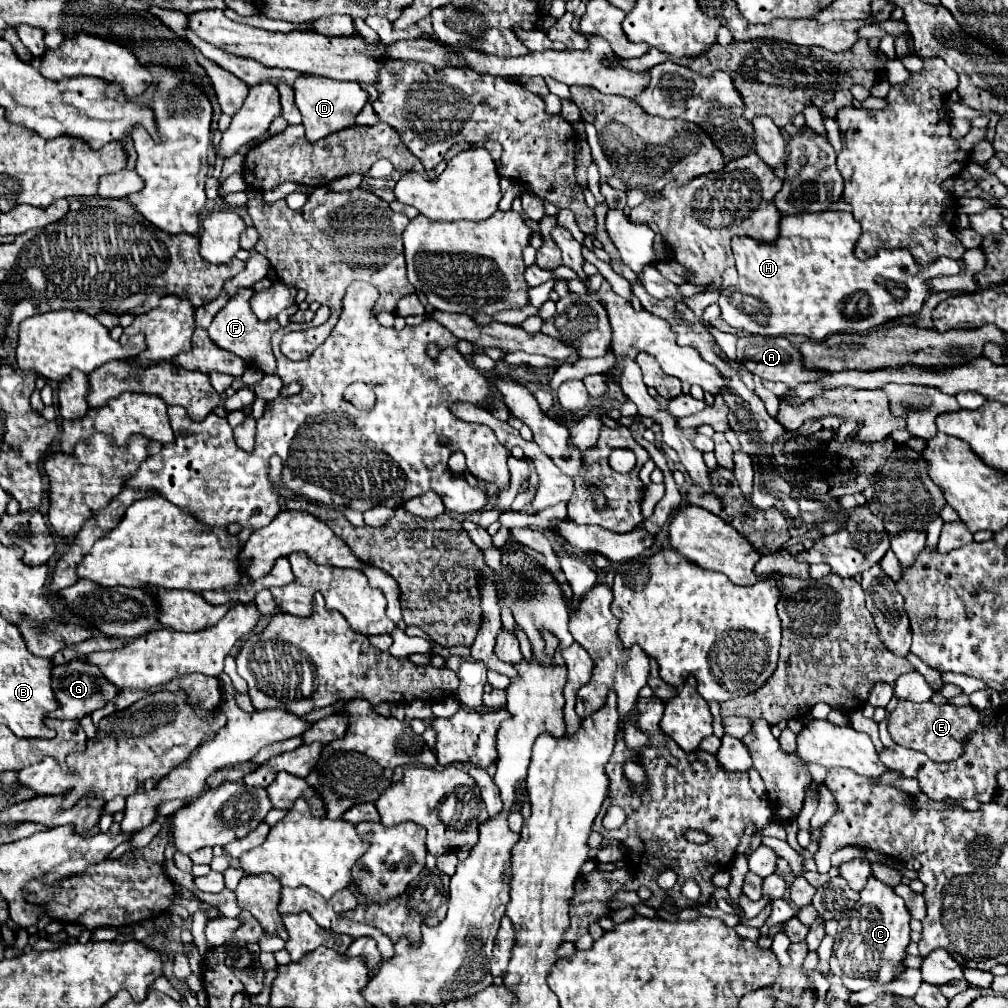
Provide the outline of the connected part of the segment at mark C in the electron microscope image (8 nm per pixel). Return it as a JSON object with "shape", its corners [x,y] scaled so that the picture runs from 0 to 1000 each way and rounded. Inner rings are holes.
{"shape":[[[862,870],[862,876],[854,884],[854,892],[846,902],[844,912],[832,916],[826,949],[822,953],[824,963],[832,967],[836,977],[844,983],[856,981],[856,973],[884,973],[894,965],[892,953],[898,949],[898,939],[902,938],[902,914],[902,902],[898,894],[888,888],[886,880],[868,870]]]}

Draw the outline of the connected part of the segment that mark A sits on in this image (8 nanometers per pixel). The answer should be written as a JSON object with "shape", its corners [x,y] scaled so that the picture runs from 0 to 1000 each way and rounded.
{"shape":[[[755,332],[735,334],[733,342],[731,342],[731,350],[733,350],[733,354],[737,354],[739,364],[747,372],[751,372],[755,376],[763,376],[763,378],[775,378],[783,386],[789,386],[795,380],[814,378],[814,376],[818,376],[822,372],[822,368],[799,364],[797,358],[795,358],[795,348],[783,336],[779,336],[779,334],[755,334]]]}

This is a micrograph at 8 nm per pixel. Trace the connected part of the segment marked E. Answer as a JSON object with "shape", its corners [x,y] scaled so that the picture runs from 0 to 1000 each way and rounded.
{"shape":[[[892,695],[888,705],[882,709],[882,727],[890,739],[914,745],[924,755],[936,757],[947,755],[955,749],[957,735],[961,733],[961,727],[971,721],[971,717],[973,717],[971,707],[965,701],[926,699],[924,695],[908,699],[902,695]]]}

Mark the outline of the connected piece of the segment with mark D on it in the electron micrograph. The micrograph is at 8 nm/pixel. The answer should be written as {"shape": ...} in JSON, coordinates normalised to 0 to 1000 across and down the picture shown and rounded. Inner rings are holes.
{"shape":[[[303,74],[293,80],[291,88],[293,88],[293,102],[301,114],[303,136],[309,142],[320,138],[322,134],[350,126],[352,116],[358,112],[360,104],[364,102],[364,92],[358,88],[356,82],[350,80],[332,80],[316,74]]]}

